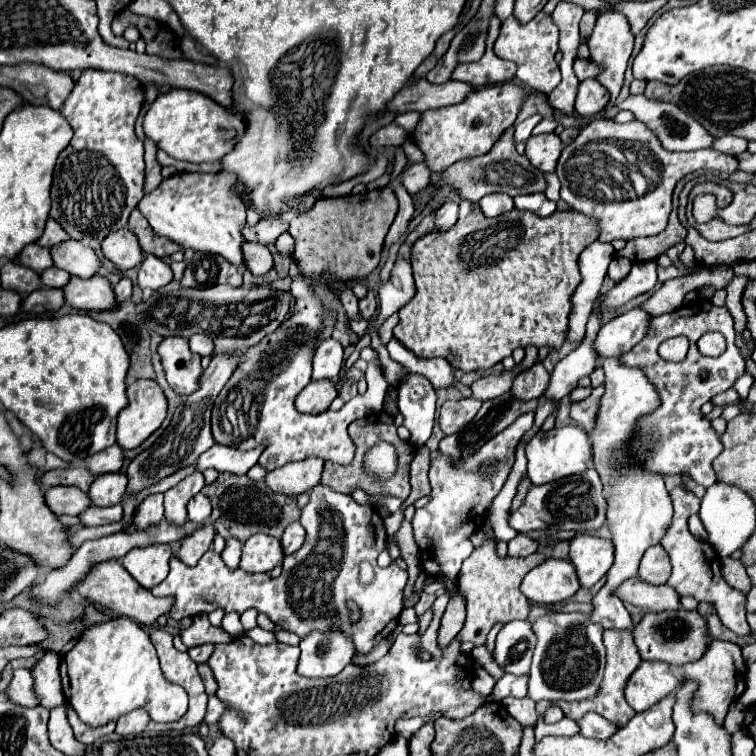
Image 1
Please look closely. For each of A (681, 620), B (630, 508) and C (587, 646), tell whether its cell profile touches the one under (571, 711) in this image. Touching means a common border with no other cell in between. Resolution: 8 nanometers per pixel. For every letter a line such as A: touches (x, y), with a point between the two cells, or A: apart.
A: touches (636, 646)
B: touches (619, 629)
C: touches (598, 686)

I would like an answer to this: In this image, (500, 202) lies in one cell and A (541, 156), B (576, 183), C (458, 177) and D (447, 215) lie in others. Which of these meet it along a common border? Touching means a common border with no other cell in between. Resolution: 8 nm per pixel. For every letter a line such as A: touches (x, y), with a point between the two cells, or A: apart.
A: apart
B: apart
C: touches (493, 193)
D: apart

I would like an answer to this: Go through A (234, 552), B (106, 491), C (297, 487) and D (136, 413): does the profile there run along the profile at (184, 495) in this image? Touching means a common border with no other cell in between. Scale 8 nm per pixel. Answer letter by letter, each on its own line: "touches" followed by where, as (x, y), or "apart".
A: apart
B: apart
C: apart
D: apart

